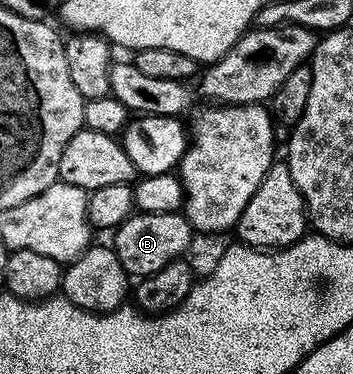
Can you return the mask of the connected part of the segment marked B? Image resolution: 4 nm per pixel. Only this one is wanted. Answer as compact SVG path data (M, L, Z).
M136 211L118 226L111 237L110 248L118 255L118 263L122 263L129 278L139 279L152 277L162 271L166 263L181 260L192 245L194 230L183 212L154 215Z

